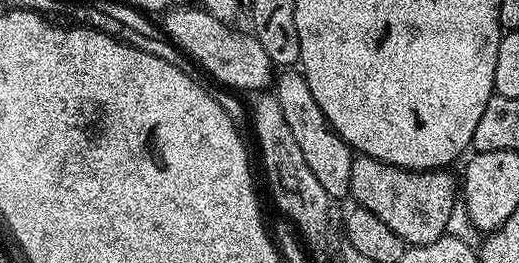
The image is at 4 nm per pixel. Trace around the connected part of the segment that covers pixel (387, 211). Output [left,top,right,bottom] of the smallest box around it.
[349,154,457,247]

